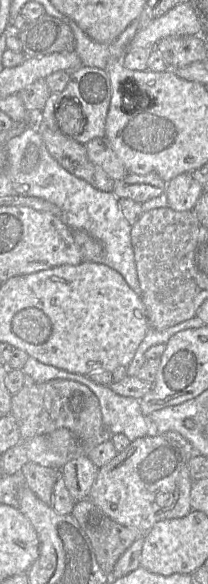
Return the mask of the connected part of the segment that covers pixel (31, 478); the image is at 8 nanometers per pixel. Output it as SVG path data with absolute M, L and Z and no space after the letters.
M28 461L22 466L21 472L25 478L26 485L44 503L53 503L54 485L61 476L60 469L45 467Z

